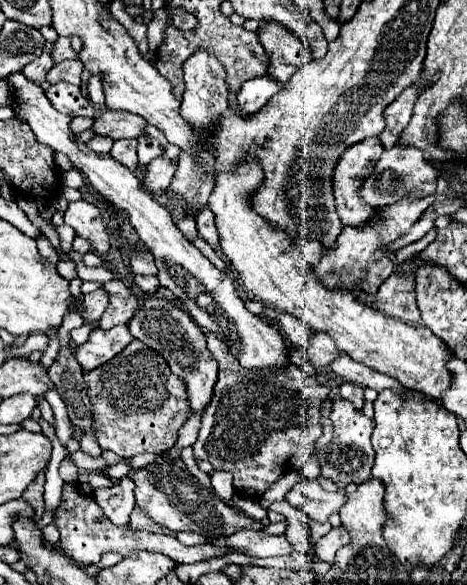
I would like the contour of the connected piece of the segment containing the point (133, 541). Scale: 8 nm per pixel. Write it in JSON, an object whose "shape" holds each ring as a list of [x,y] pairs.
{"shape":[[[71,484],[63,486],[63,500],[53,514],[53,522],[57,524],[57,528],[61,532],[59,550],[67,558],[75,560],[81,566],[97,564],[103,552],[119,552],[119,554],[127,556],[127,554],[133,554],[133,552],[139,552],[139,550],[147,550],[147,552],[165,554],[167,558],[171,558],[177,564],[197,564],[197,562],[203,562],[203,560],[223,558],[223,556],[233,552],[233,548],[215,546],[215,544],[183,546],[175,536],[151,534],[151,532],[133,532],[127,526],[115,526],[115,524],[111,524],[111,520],[107,516],[103,516],[101,508],[97,506],[97,502],[93,498],[81,494],[77,490],[77,486],[71,486]]]}

